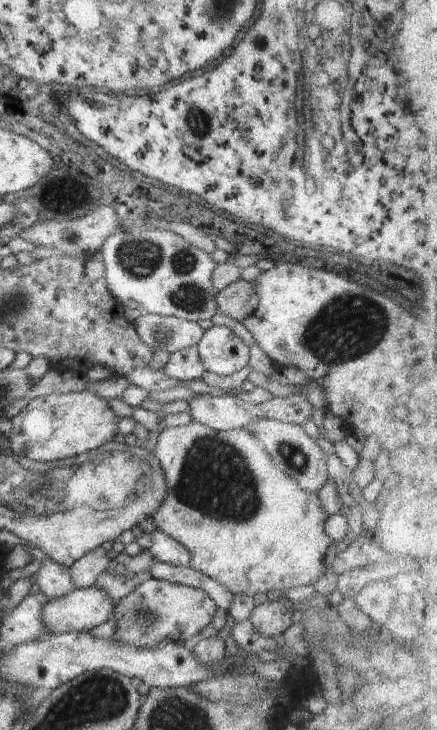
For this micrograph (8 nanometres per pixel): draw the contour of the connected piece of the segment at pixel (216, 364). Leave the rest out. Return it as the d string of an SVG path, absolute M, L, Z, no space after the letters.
M217 324L204 332L197 350L205 370L218 376L230 376L246 368L250 354L250 348L234 331Z

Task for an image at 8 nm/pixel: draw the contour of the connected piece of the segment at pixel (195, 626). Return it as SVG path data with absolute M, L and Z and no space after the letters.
M151 578L142 581L142 584L138 584L136 590L128 594L126 598L116 600L114 614L112 614L112 619L116 620L116 632L113 636L120 644L124 644L124 646L128 644L132 648L160 648L168 640L184 644L192 636L202 633L204 628L211 627L212 620L218 609L219 607L212 602L212 598L204 590L196 590L196 588L182 584L172 584L172 582Z

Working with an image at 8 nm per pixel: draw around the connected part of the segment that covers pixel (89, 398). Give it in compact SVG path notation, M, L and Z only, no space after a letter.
M90 391L36 397L11 418L12 432L5 447L18 456L51 463L112 443L118 434L118 418L106 399Z

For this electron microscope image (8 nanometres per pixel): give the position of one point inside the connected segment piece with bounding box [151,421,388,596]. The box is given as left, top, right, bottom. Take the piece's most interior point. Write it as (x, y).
(250, 527)

